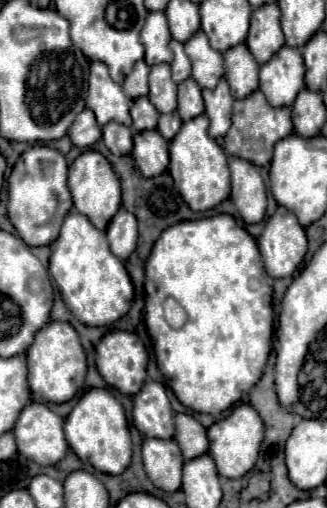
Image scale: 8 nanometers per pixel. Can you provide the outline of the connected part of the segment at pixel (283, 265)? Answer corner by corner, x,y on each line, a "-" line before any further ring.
276,210
268,220
258,248
264,260
264,268
272,278
290,276
306,254
306,232
298,224
296,216
288,210

